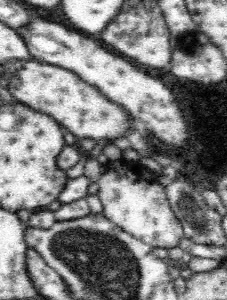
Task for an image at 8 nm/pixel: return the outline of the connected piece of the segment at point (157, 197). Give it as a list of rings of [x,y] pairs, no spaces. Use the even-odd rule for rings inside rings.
[[[121,158],[115,162],[107,162],[106,165],[108,171],[96,182],[106,217],[151,247],[166,249],[178,247],[186,236],[179,218],[171,209],[164,187],[158,183],[158,176],[138,162],[133,163],[132,160]]]

